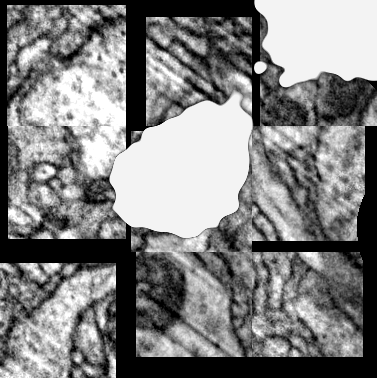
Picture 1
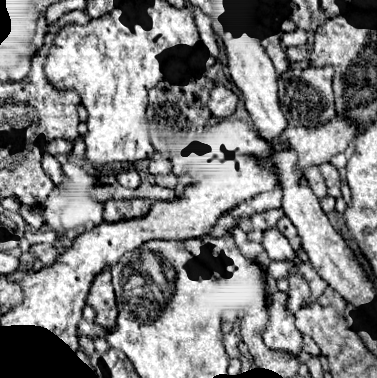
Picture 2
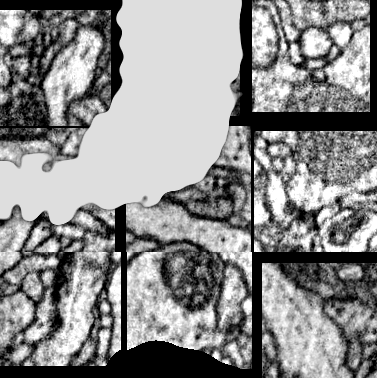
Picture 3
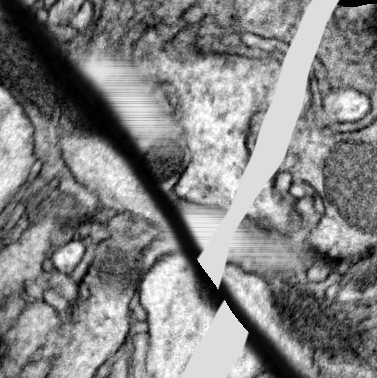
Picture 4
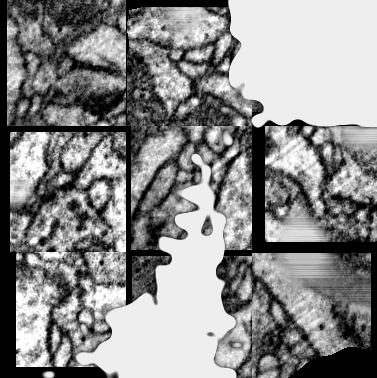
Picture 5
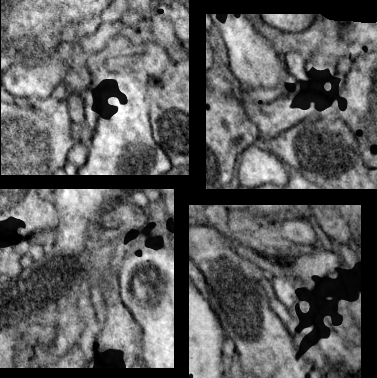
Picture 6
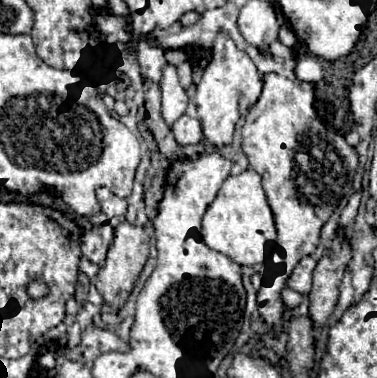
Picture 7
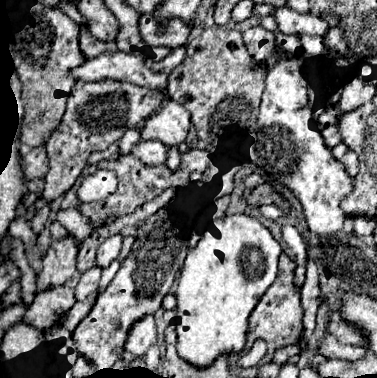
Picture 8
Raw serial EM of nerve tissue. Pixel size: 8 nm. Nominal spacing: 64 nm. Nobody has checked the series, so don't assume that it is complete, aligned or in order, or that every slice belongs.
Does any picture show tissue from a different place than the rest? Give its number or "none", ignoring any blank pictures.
7

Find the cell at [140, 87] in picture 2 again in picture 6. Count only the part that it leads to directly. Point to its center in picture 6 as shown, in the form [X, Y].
[123, 158]

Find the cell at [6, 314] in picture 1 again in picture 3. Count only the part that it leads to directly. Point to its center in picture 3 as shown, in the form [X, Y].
[350, 272]

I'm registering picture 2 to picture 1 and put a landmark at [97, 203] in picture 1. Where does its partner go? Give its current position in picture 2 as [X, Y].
[104, 185]

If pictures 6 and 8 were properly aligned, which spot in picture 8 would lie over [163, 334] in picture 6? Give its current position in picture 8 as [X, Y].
[233, 315]

